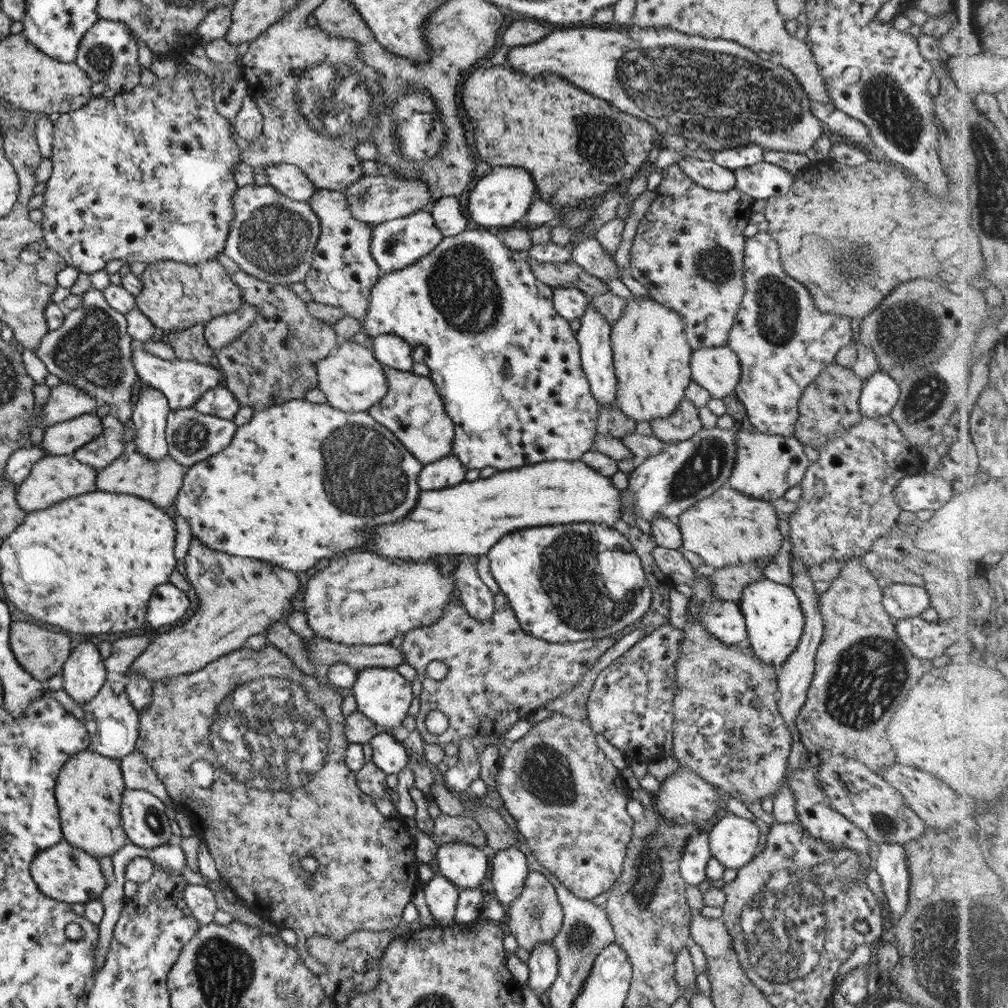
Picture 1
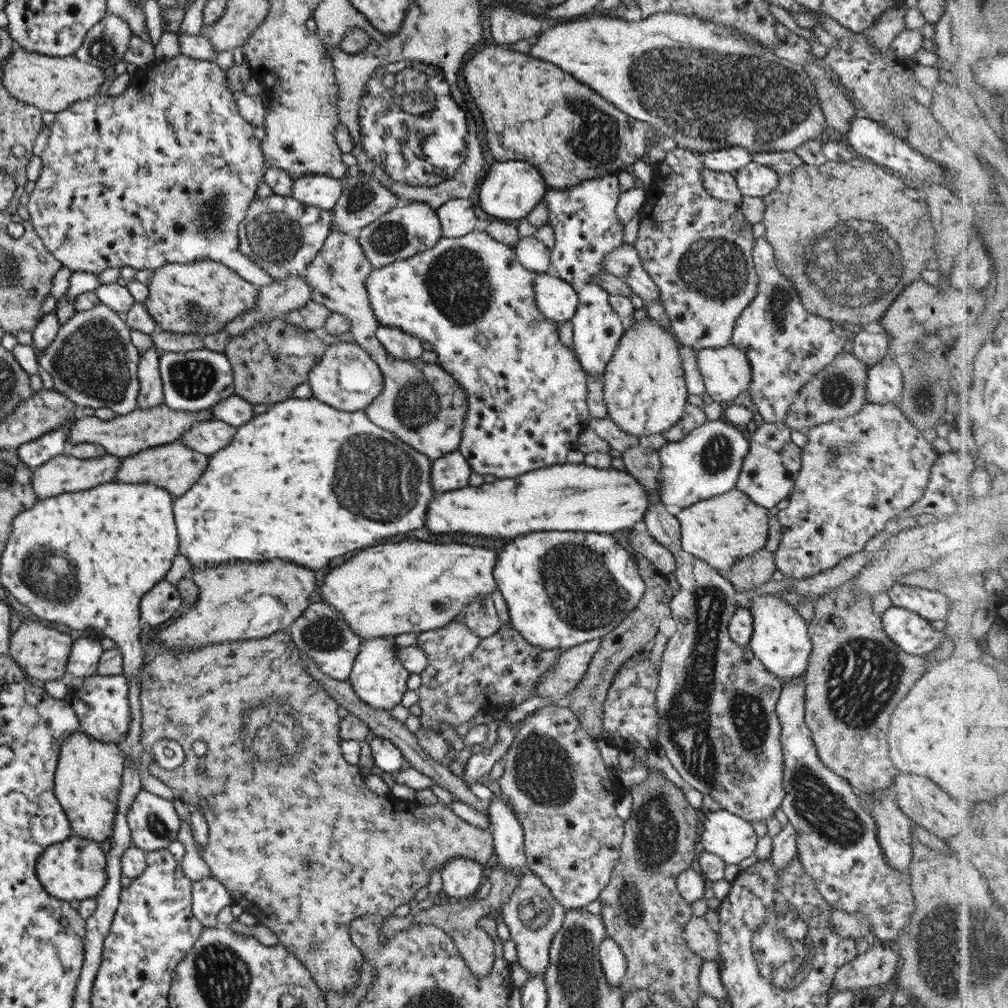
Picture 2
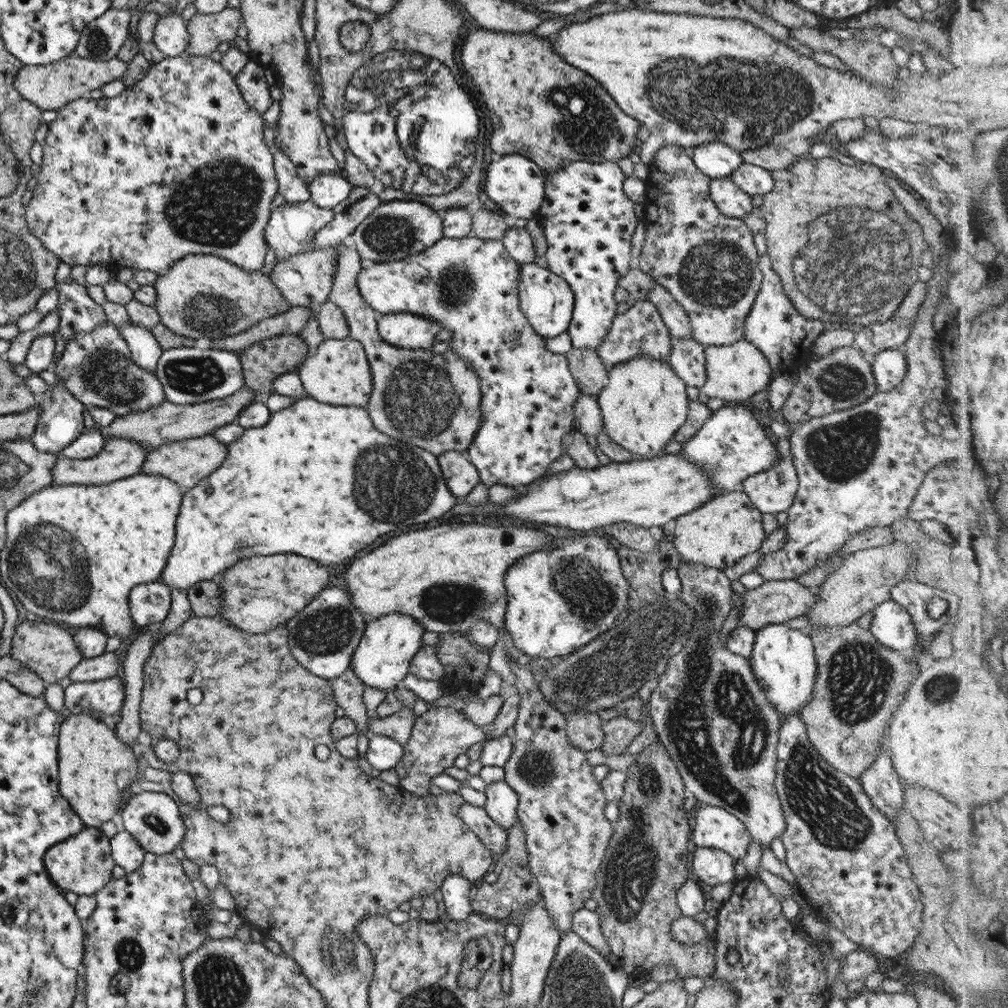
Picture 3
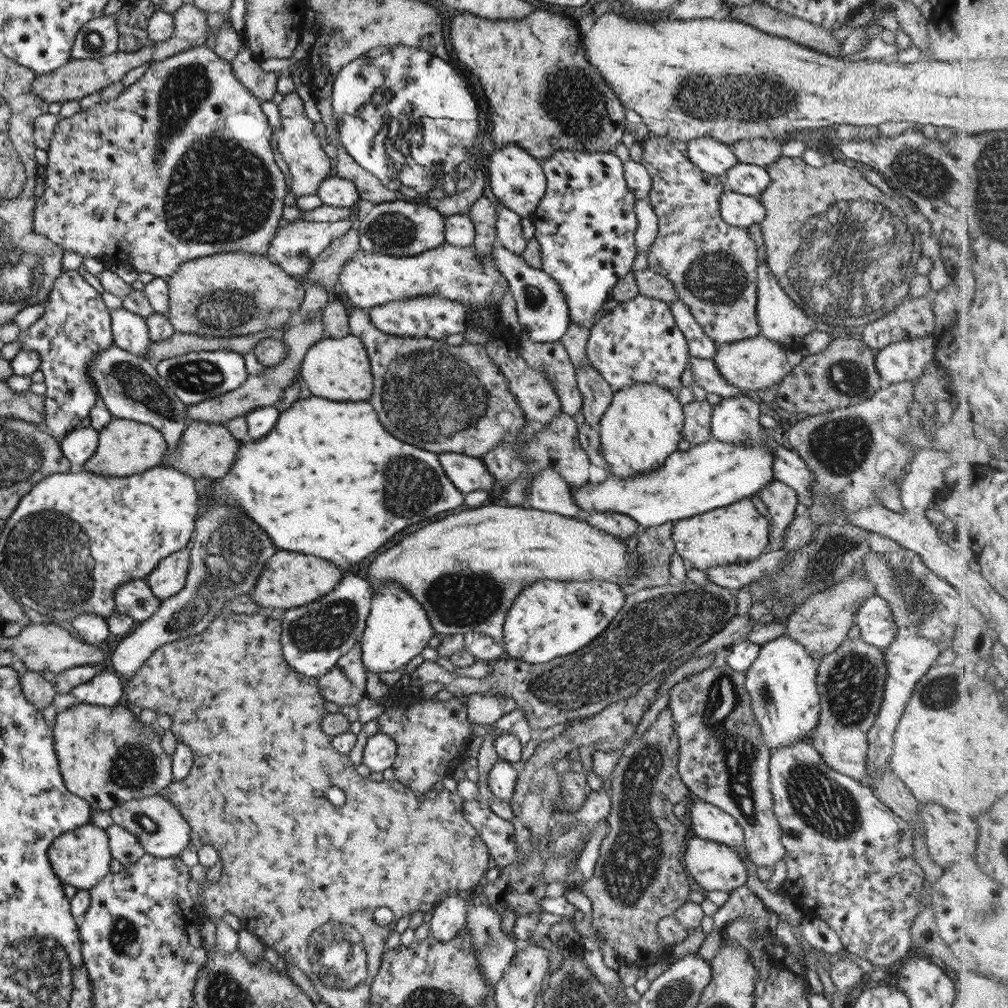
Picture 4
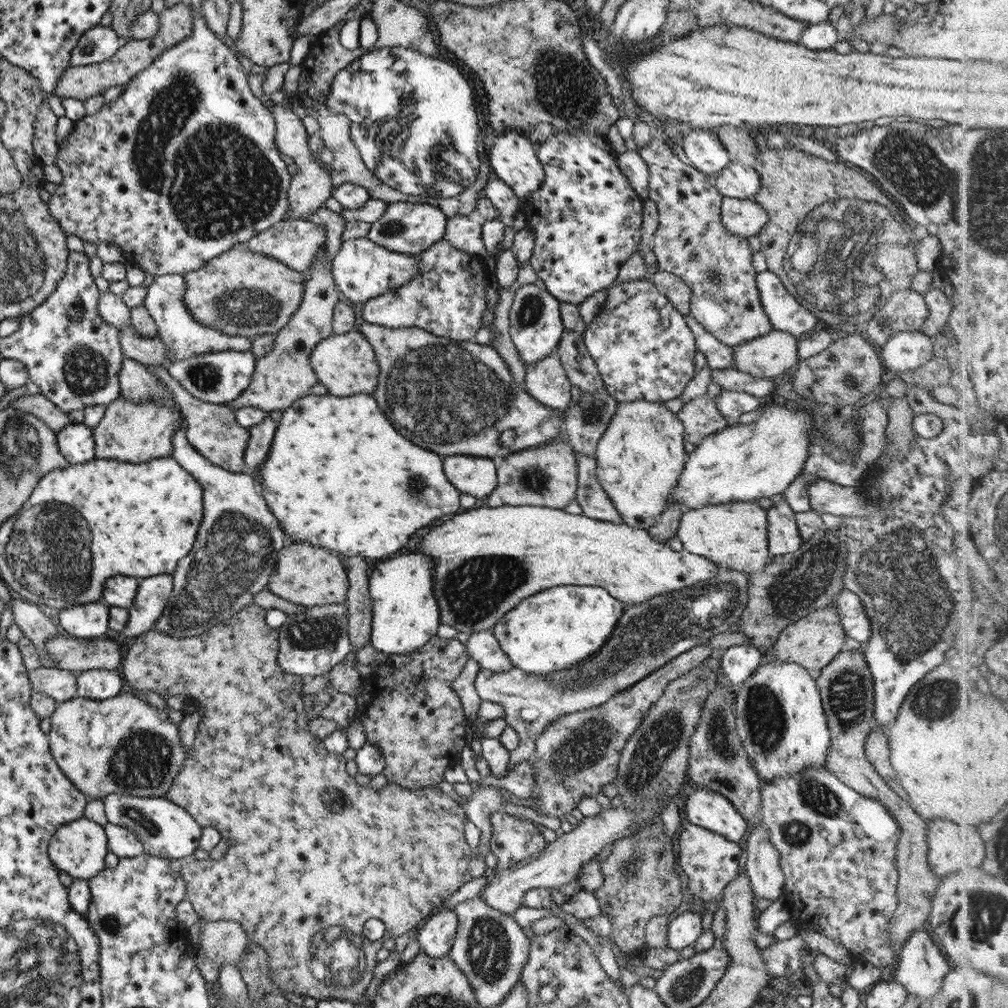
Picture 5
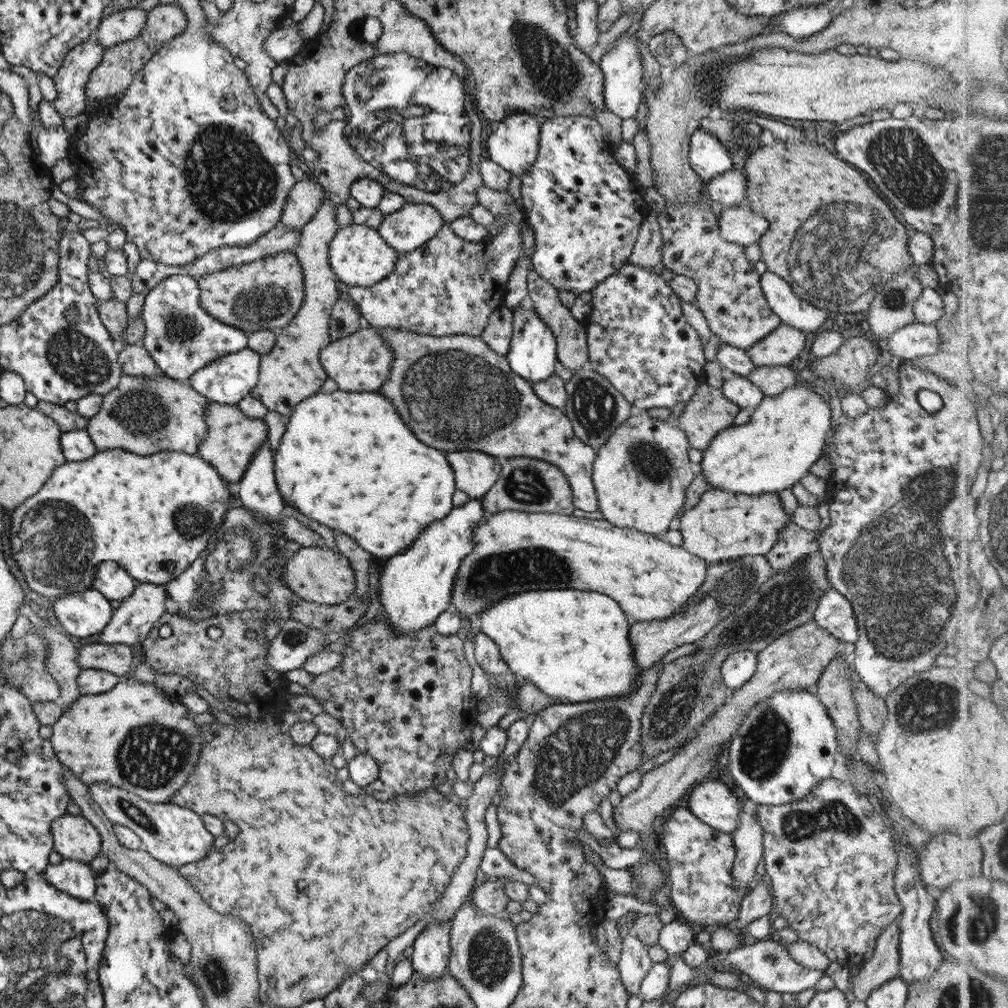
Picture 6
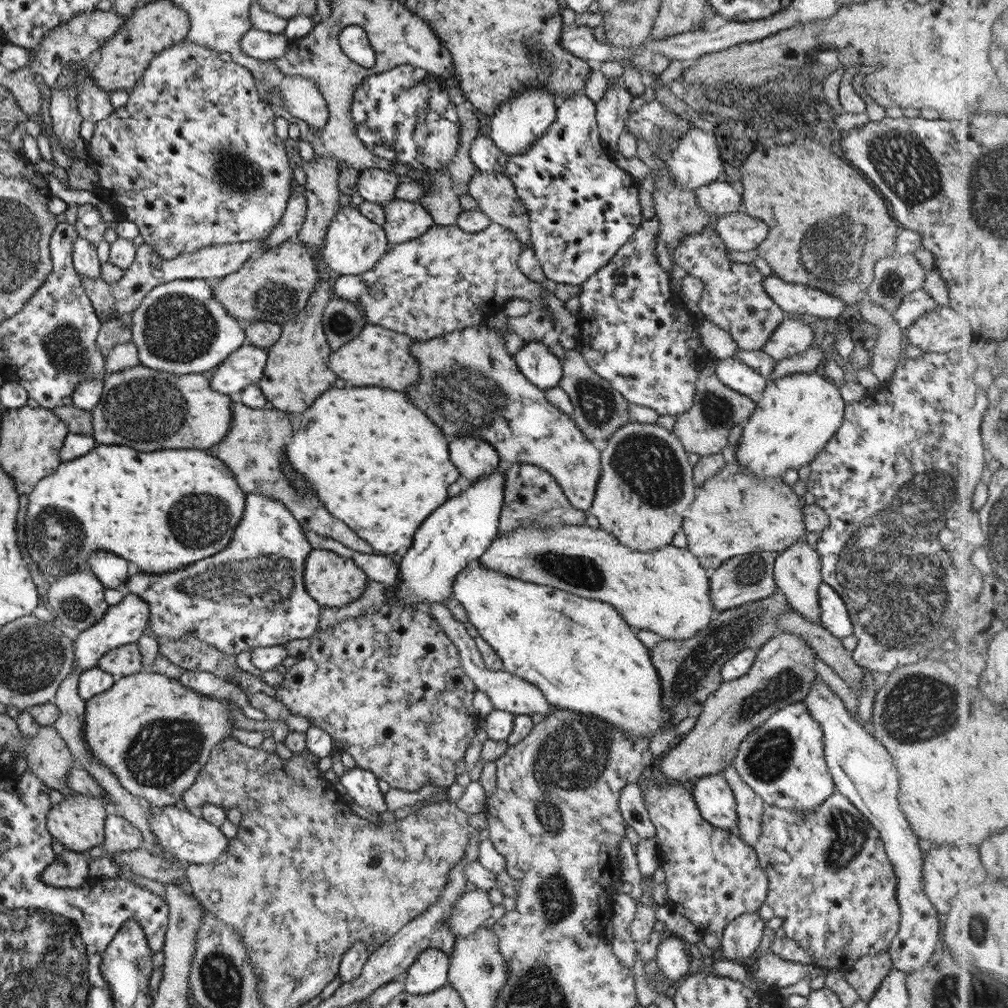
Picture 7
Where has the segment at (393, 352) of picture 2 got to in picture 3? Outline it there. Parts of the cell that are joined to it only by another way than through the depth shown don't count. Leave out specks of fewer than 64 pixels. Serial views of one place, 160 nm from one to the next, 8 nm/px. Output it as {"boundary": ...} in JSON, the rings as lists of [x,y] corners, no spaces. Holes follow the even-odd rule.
{"boundary":[[[390,312],[379,314],[376,319],[379,336],[391,346],[397,348],[430,348],[433,337],[440,326],[424,316],[409,312]]]}

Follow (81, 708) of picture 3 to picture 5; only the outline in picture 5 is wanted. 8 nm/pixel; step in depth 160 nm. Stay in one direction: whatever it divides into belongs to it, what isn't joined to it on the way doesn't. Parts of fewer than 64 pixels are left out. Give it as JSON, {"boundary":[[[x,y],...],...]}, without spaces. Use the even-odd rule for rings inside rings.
{"boundary":[[[91,670],[76,673],[76,696],[91,700],[105,700],[126,688],[119,672]]]}

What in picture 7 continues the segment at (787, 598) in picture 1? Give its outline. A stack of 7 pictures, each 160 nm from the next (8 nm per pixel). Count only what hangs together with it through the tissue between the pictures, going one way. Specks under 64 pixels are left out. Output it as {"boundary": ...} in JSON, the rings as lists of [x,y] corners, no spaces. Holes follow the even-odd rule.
{"boundary":[[[797,701],[791,704],[783,705],[778,708],[772,715],[768,716],[766,721],[763,721],[758,727],[755,727],[749,734],[741,740],[739,748],[735,756],[732,758],[731,765],[738,772],[739,778],[759,797],[765,805],[771,805],[772,807],[786,808],[789,811],[804,813],[805,811],[814,811],[815,807],[823,802],[834,790],[834,784],[830,774],[828,773],[825,759],[823,755],[823,740],[822,740],[822,730],[819,723],[816,723],[809,711],[805,708],[803,702]]]}

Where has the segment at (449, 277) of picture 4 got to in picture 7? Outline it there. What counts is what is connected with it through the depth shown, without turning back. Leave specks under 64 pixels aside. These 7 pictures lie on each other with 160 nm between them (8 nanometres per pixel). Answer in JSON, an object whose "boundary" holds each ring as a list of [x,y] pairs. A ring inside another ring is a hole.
{"boundary":[[[340,206],[327,225],[322,248],[322,259],[336,274],[359,275],[375,267],[379,257],[390,245],[380,225],[367,220],[356,207]]]}

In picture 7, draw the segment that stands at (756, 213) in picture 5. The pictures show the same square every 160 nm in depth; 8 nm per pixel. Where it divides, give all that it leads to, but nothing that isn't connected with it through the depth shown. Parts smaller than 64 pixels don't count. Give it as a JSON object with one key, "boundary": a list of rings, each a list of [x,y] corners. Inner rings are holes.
{"boundary":[[[733,211],[715,218],[712,224],[719,240],[729,251],[755,251],[767,236],[767,226],[747,213]]]}

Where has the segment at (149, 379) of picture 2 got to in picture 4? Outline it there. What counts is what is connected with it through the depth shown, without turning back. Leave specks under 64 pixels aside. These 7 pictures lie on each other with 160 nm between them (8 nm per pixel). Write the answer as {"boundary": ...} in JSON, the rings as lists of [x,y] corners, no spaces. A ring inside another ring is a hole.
{"boundary":[[[123,307],[109,311],[109,326],[115,346],[143,357],[150,345],[144,318],[125,310]]]}

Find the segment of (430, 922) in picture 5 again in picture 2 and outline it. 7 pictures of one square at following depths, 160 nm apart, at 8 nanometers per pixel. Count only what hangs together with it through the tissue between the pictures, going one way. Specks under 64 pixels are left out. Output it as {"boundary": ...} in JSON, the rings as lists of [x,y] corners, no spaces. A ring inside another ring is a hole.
{"boundary":[[[465,857],[449,859],[439,870],[446,899],[470,899],[480,888],[481,867],[476,860]]]}

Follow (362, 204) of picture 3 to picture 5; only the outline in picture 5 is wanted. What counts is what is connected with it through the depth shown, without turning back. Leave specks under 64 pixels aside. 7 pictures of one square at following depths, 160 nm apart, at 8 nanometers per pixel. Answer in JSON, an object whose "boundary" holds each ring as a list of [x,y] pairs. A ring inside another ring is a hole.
{"boundary":[[[289,218],[272,224],[267,230],[258,232],[247,242],[236,244],[235,248],[270,257],[286,265],[287,268],[303,274],[311,269],[311,261],[315,259],[315,252],[319,252],[320,246],[324,246],[324,244],[326,244],[326,234],[323,227],[313,224],[311,221],[307,222],[305,219]]]}

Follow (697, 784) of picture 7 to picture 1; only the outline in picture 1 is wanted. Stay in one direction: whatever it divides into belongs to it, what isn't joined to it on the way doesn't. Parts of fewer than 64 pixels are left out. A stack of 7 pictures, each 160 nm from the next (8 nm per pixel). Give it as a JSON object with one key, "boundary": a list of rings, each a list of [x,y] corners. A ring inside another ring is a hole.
{"boundary":[[[720,814],[708,834],[710,856],[716,858],[725,869],[738,869],[755,856],[757,836],[759,836],[759,830],[753,821],[733,814]]]}

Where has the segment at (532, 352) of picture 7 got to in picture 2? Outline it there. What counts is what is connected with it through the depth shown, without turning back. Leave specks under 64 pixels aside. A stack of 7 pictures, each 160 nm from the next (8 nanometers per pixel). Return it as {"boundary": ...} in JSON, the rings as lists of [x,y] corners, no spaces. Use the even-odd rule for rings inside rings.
{"boundary":[[[543,273],[532,274],[534,303],[544,319],[561,324],[569,321],[578,305],[573,287],[559,278]]]}

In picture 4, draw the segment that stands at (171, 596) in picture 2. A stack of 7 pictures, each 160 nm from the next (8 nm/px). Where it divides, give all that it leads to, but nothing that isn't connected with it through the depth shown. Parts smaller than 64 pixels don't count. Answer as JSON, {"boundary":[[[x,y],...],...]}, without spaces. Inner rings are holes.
{"boundary":[[[144,579],[129,580],[118,586],[113,602],[114,611],[131,617],[135,624],[149,619],[160,604]]]}

